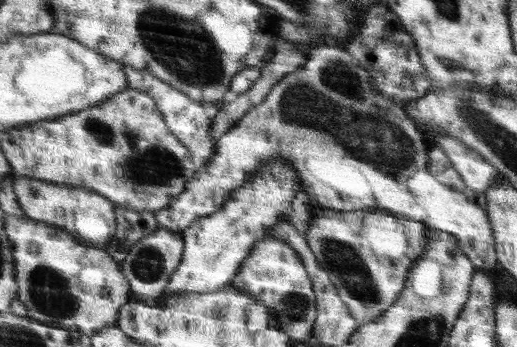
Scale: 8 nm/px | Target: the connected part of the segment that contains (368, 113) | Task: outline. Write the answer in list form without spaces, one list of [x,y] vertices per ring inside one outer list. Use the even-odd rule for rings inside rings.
[[[328,43],[321,44],[308,48],[308,55],[306,61],[303,63],[299,70],[284,76],[277,84],[274,84],[269,91],[269,94],[260,102],[255,108],[242,116],[239,122],[231,127],[225,134],[221,135],[216,140],[216,153],[212,154],[212,159],[205,161],[201,168],[197,170],[196,176],[188,182],[187,188],[175,201],[172,202],[164,210],[153,212],[153,218],[157,222],[158,228],[167,228],[171,232],[180,233],[185,229],[189,229],[189,226],[194,225],[203,217],[207,217],[211,214],[217,213],[224,204],[227,204],[232,198],[232,193],[237,189],[241,189],[242,186],[254,178],[258,172],[260,172],[260,166],[268,164],[268,160],[276,158],[276,156],[282,156],[286,158],[288,162],[292,162],[293,168],[296,170],[296,175],[300,178],[300,185],[302,190],[308,194],[311,200],[314,200],[320,206],[326,209],[332,209],[333,211],[385,211],[393,212],[394,214],[401,214],[404,218],[411,218],[413,221],[424,223],[425,225],[441,230],[445,233],[451,234],[457,240],[457,247],[461,248],[461,251],[465,252],[465,256],[472,260],[472,263],[480,269],[493,268],[499,260],[496,256],[496,238],[493,234],[493,226],[491,220],[489,220],[488,202],[485,195],[482,192],[477,192],[472,188],[466,187],[463,191],[455,190],[440,180],[431,173],[429,170],[429,148],[430,145],[426,143],[425,138],[421,134],[414,123],[414,120],[406,113],[402,104],[393,102],[391,99],[380,95],[372,87],[372,76],[368,74],[366,68],[356,59],[353,55],[350,55],[345,49],[341,48],[339,44]]]

